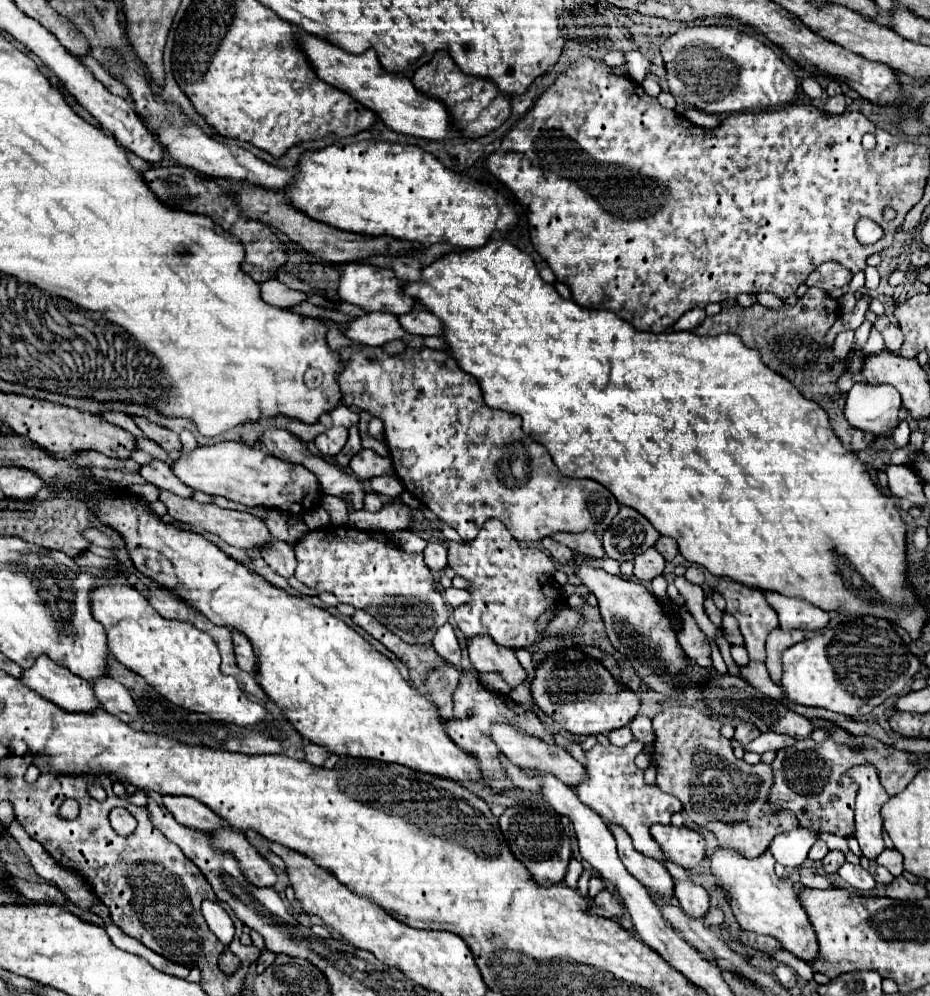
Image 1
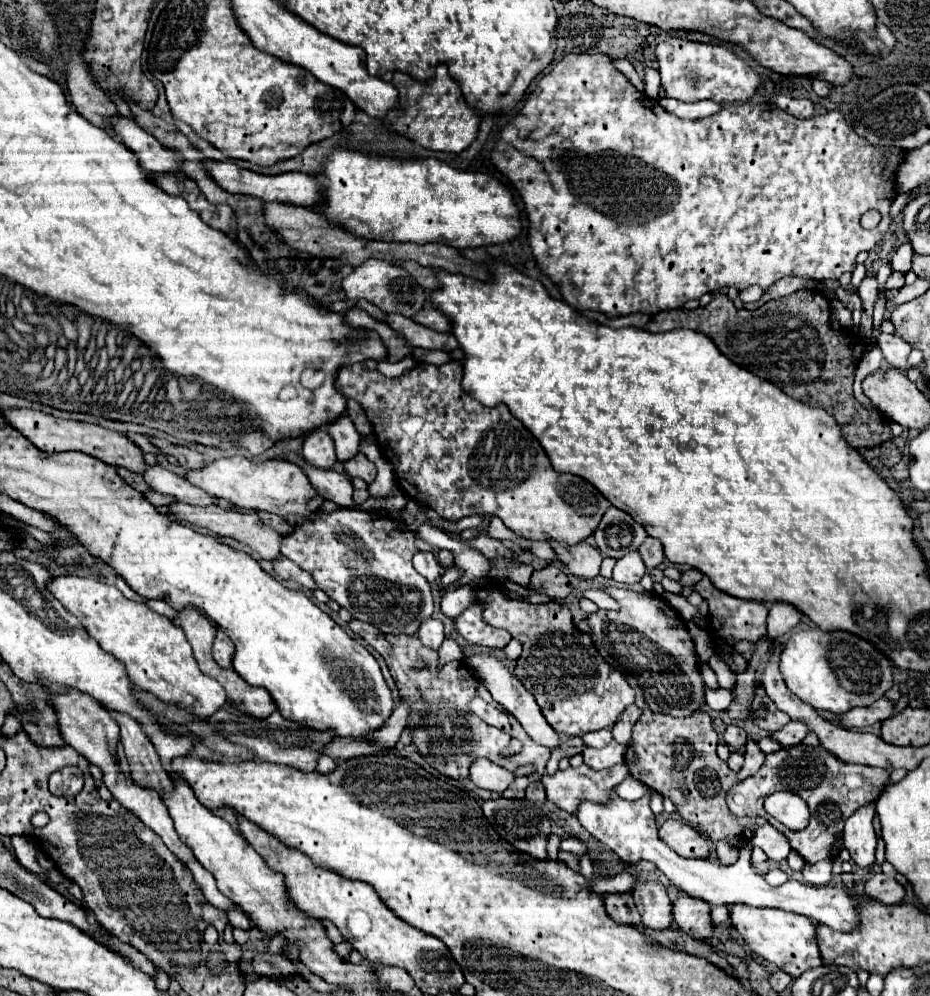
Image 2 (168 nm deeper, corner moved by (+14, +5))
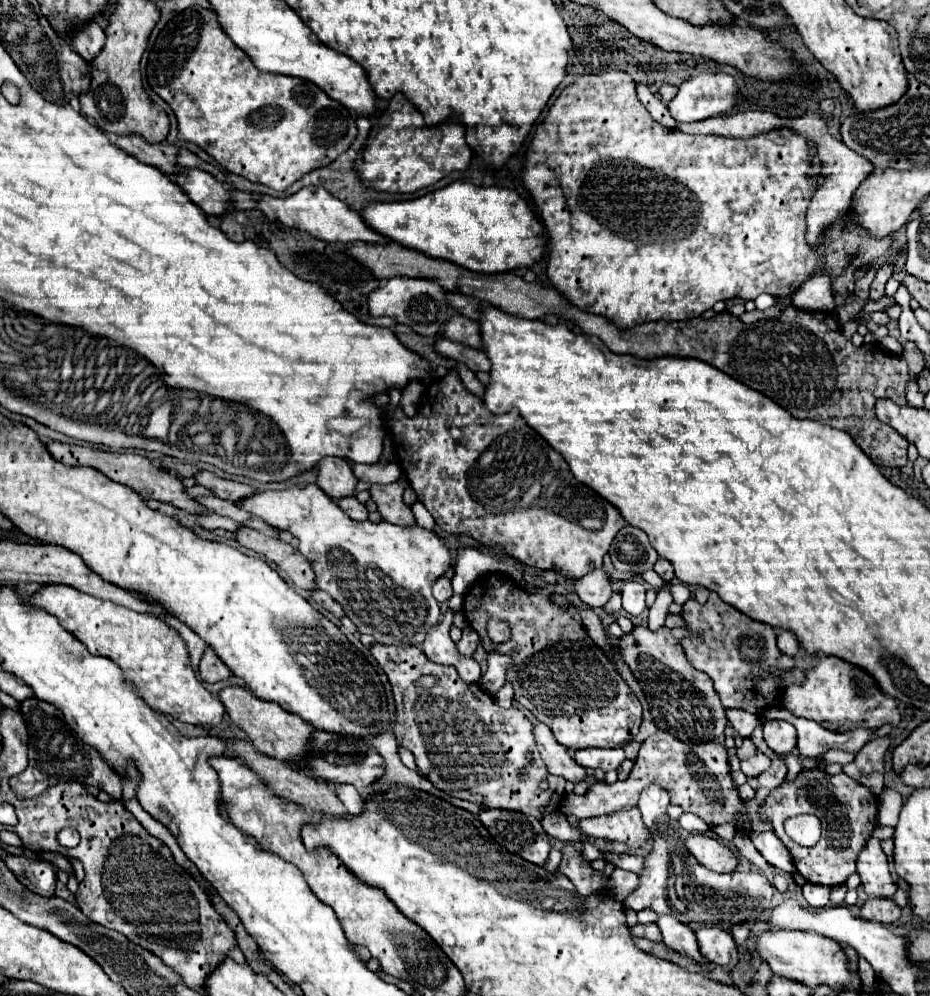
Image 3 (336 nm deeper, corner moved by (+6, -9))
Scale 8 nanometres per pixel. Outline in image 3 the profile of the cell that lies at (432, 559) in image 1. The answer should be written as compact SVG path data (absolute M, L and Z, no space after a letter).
M446 576L438 578L436 584L434 584L434 598L442 604L442 602L446 602L452 594L454 594L454 592L452 592L452 584L450 584L450 580L448 580Z

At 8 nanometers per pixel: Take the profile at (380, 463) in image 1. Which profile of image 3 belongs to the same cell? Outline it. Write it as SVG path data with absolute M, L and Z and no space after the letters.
M402 476L400 480L392 482L392 484L372 484L370 486L370 494L378 504L378 512L382 514L382 520L396 524L396 526L416 526L414 514L412 510L404 504L402 500L402 492L408 486L406 476Z

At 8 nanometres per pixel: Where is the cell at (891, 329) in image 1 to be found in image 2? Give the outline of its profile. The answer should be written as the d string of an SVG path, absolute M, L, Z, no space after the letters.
M880 332L876 336L876 346L882 350L882 354L884 354L884 358L886 358L886 362L890 366L896 366L896 368L902 368L902 370L908 368L906 358L908 358L908 354L912 350L908 342L904 342L902 338L898 338L894 334Z

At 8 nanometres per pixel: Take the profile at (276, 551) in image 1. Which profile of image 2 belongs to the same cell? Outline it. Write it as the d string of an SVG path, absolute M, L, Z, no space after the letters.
M276 558L276 560L272 560L272 566L274 566L274 574L280 576L282 580L298 582L298 584L310 588L310 590L316 588L312 576L310 576L306 570L302 570L300 566L296 566L294 562L290 562L288 558Z

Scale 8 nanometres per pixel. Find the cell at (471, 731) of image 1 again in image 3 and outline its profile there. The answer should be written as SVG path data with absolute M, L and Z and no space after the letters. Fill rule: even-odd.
M374 644L372 656L392 686L396 702L392 732L398 744L414 754L418 770L438 790L484 808L514 810L538 820L560 808L566 780L546 770L536 748L534 726L522 710L500 708L478 684L466 684L456 668L430 662L420 648ZM420 676L438 678L434 688L424 690L424 696L414 684ZM526 752L534 754L534 772L518 776L518 770L530 764ZM542 780L548 782L548 790L540 790Z

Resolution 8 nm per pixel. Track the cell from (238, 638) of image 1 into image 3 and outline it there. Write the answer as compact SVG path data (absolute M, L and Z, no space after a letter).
M208 646L204 650L204 656L200 660L200 678L208 684L220 682L220 680L228 680L232 676L232 672L228 670L228 666L216 656L216 652Z

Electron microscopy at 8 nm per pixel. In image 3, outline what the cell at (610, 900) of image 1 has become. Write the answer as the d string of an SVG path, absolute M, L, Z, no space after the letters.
M638 924L638 926L630 928L630 932L632 932L632 936L642 936L652 942L662 942L662 934L660 934L658 924Z

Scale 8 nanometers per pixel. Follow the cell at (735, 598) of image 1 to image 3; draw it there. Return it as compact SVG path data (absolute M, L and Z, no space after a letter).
M710 592L706 604L698 604L694 598L684 602L680 616L686 624L684 628L690 630L690 634L682 638L688 662L712 678L724 708L738 708L762 716L768 708L780 704L780 692L774 692L776 688L802 684L806 678L806 674L798 668L788 672L778 668L782 652L776 646L776 630L772 626L748 618L730 604L722 602L714 592Z

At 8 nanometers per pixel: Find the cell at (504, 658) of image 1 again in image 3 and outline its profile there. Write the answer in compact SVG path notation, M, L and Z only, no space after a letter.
M534 722L534 736L536 736L538 748L540 748L542 760L548 766L550 774L562 776L562 778L566 778L568 782L574 782L574 784L580 784L582 780L588 778L586 770L570 758L568 750L562 744L558 744L554 740L554 734L550 732L550 728L546 724Z

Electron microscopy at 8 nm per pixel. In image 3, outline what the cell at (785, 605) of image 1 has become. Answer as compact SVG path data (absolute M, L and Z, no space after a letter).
M784 630L784 632L778 634L778 648L782 650L782 654L788 654L788 656L796 656L798 650L800 650L796 636L790 634L788 630Z

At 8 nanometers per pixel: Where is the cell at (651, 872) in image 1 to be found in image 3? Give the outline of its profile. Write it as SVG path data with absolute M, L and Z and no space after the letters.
M660 916L658 920L658 926L662 930L662 936L664 936L664 944L672 950L676 950L678 954L682 956L690 956L694 962L698 962L700 966L704 964L704 958L700 956L698 952L698 942L696 942L696 936L694 932L684 926L682 922L674 920L672 916Z

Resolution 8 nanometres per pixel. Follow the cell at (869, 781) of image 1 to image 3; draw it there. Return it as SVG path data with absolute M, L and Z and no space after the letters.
M870 838L858 856L858 876L862 888L872 898L894 898L896 884L888 870L886 854L880 848L880 840Z

